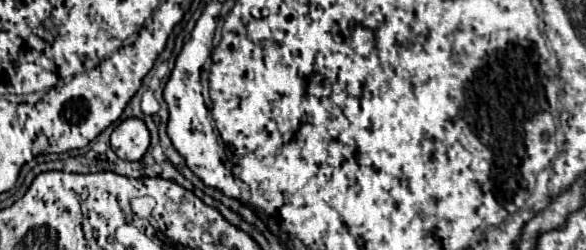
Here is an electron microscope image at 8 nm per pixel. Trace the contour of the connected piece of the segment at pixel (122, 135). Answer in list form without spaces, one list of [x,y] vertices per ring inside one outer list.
[[[129,117],[111,133],[111,149],[127,161],[141,161],[149,149],[151,135],[143,119]]]

